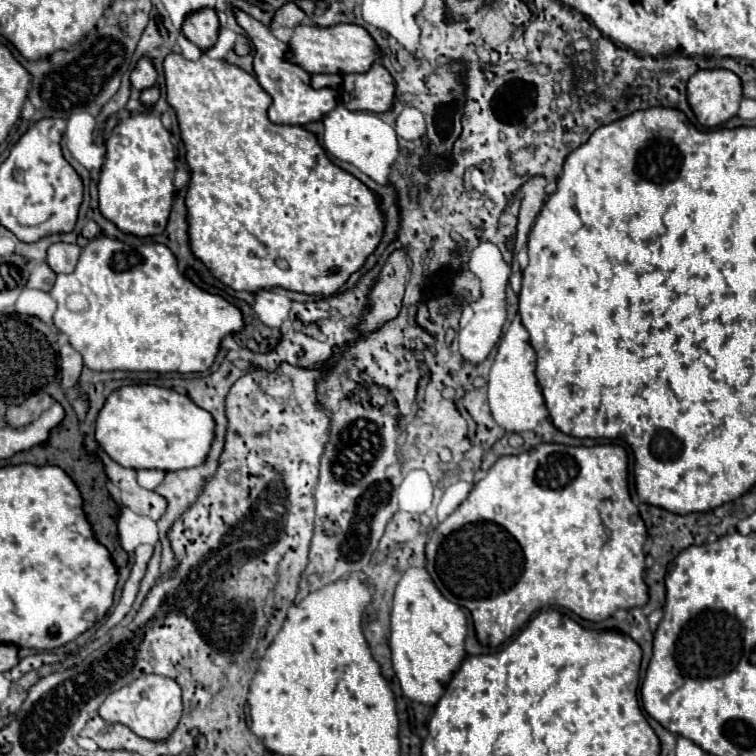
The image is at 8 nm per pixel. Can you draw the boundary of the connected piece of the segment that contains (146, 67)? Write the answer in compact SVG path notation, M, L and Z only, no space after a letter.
M140 57L132 75L130 75L130 81L132 81L134 89L142 91L142 89L152 87L156 83L156 77L158 77L158 73L156 73L152 61L148 61L148 57Z

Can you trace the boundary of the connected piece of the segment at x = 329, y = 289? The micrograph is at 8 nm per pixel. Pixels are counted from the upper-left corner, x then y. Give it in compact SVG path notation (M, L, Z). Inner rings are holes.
M168 55L164 61L164 75L166 75L166 95L168 103L176 109L176 117L182 131L182 141L186 145L186 161L192 169L190 173L190 185L186 193L186 207L188 207L188 225L190 225L190 245L198 259L206 263L206 267L214 273L216 279L226 283L228 287L236 291L258 291L258 289L272 289L282 287L306 295L316 297L330 297L346 285L352 273L360 271L366 263L368 255L374 253L374 249L380 245L380 239L384 235L384 213L380 211L380 201L374 191L370 191L362 181L358 181L352 173L340 169L334 165L324 147L318 145L318 137L310 131L306 131L300 125L274 125L268 119L268 107L270 107L270 95L260 87L256 77L246 73L244 69L230 65L226 61L216 61L210 57L202 57L200 61L188 61L182 55Z

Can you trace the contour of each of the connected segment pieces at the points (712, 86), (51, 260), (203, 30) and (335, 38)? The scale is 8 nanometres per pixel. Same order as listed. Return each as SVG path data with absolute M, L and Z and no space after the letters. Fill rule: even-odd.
M728 69L696 71L688 81L688 103L704 127L718 127L738 113L742 81Z
M54 243L48 249L48 265L56 273L72 273L80 255L80 247L72 243Z
M200 9L200 13L192 13L192 17L188 17L188 21L184 21L182 33L196 47L200 47L200 51L208 51L210 47L214 47L214 43L218 39L218 29L220 29L220 23L218 23L216 11Z
M340 23L334 27L320 29L316 25L298 25L290 39L290 55L288 59L304 67L308 73L324 73L324 75L344 75L344 73L366 73L376 61L382 59L382 51L374 37L360 25Z

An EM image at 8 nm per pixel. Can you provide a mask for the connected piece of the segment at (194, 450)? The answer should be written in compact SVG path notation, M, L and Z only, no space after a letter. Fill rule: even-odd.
M128 385L106 399L96 421L96 441L124 467L178 471L206 461L214 441L214 427L214 417L188 395L156 385Z

